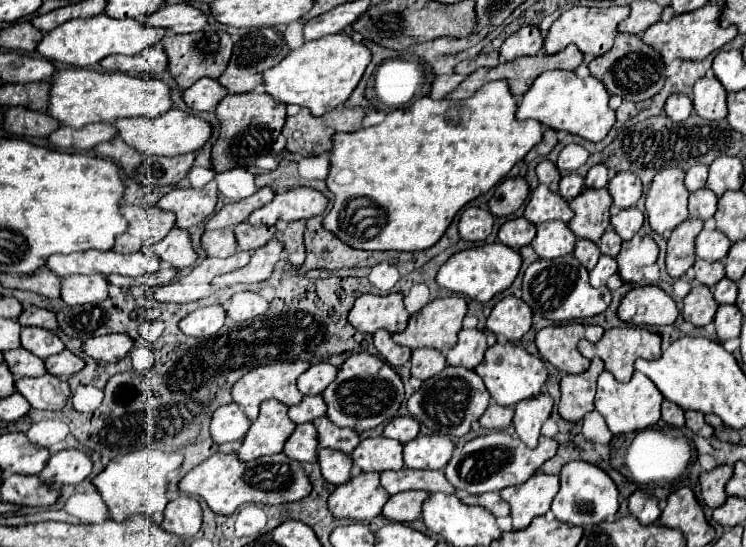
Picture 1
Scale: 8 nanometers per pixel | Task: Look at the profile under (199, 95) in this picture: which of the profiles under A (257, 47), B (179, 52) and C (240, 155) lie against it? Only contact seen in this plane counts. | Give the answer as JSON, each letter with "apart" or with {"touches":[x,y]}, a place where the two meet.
{"A":{"touches":[222,85]},"B":{"touches":[200,78]},"C":{"touches":[221,99]}}

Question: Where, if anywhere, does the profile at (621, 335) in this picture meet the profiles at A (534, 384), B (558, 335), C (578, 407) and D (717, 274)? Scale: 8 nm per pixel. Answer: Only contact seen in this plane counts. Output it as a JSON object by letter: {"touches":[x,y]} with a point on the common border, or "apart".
{"A":"apart","B":{"touches":[579,350]},"C":{"touches":[601,359]},"D":"apart"}

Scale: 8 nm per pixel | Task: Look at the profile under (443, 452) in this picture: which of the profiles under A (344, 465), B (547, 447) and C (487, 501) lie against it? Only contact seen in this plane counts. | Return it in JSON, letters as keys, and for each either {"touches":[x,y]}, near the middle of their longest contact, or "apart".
{"A":"apart","B":{"touches":[450,457]},"C":"apart"}

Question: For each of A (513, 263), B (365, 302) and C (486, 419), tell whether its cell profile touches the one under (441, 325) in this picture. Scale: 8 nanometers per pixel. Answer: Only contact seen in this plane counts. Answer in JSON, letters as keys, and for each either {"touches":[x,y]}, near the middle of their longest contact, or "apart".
{"A":{"touches":[460,294]},"B":{"touches":[405,328]},"C":"apart"}

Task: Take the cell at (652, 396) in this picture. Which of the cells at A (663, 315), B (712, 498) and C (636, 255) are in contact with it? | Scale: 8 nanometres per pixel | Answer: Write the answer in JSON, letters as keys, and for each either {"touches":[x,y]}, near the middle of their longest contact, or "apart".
{"A":"apart","B":"apart","C":"apart"}

